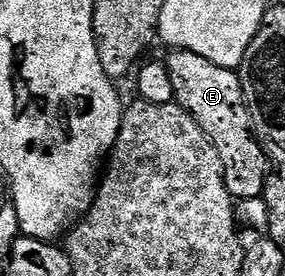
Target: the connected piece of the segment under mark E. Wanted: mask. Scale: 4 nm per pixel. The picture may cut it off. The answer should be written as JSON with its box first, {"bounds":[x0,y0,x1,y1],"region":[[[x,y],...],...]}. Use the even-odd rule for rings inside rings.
{"bounds":[165,50,269,201],"region":[[[178,50],[166,54],[165,63],[175,91],[174,103],[180,104],[195,119],[217,150],[229,194],[236,201],[260,199],[269,179],[269,161],[251,128],[238,71],[217,66],[209,58],[201,58],[201,54]]]}

